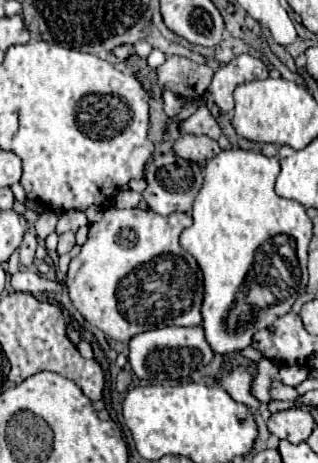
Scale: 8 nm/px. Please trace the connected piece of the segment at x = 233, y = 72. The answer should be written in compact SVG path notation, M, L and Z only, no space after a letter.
M239 55L231 63L221 65L215 71L215 77L205 93L205 97L215 103L221 111L229 113L233 109L233 91L243 81L255 81L265 79L267 67L261 59L255 59L251 55Z

